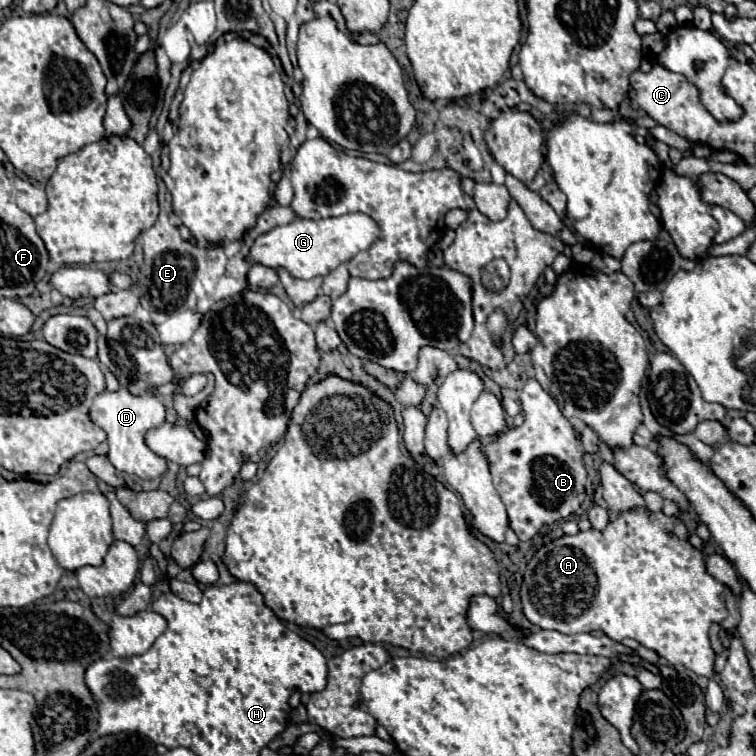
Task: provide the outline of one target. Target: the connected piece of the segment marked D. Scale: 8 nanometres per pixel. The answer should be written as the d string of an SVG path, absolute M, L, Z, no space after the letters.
M119 388L115 392L105 390L93 398L89 418L95 426L105 430L107 444L109 444L109 460L119 472L135 474L143 480L153 480L153 478L159 478L167 470L165 460L161 460L161 456L151 452L143 438L143 434L149 428L157 428L165 422L165 408L153 394L135 396L125 388Z

